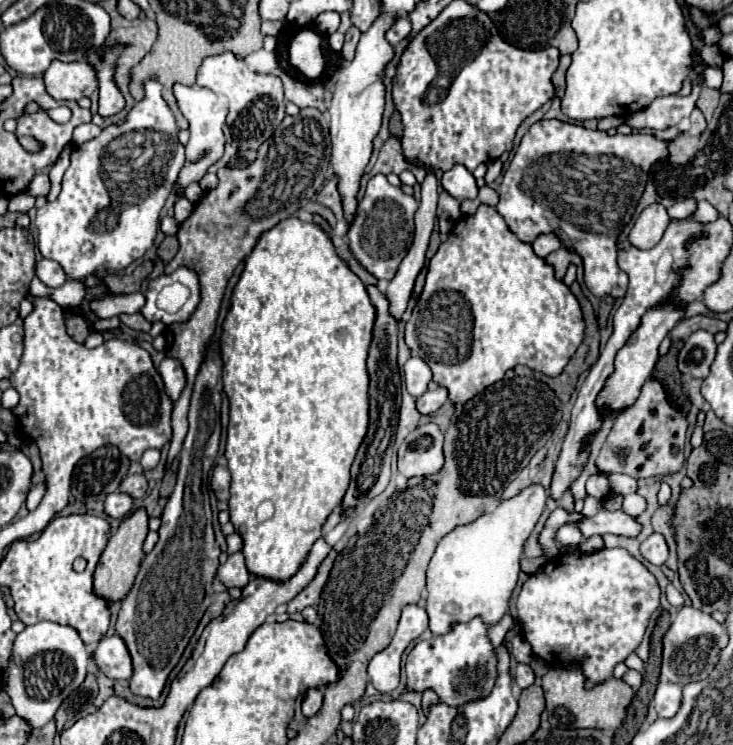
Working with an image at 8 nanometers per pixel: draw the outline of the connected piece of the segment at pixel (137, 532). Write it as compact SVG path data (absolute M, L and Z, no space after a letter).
M137 508L133 510L117 528L117 532L109 538L107 542L107 548L103 550L101 554L101 560L97 564L97 570L95 570L95 592L111 602L117 602L117 600L123 600L127 596L127 592L131 590L133 586L133 580L139 572L139 564L145 556L143 552L143 542L145 542L145 536L149 532L149 516L143 508Z

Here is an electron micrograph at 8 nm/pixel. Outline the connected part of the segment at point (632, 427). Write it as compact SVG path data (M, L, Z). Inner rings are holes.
M651 378L641 388L637 402L631 408L617 414L613 428L595 460L595 466L601 474L621 472L631 478L651 478L659 474L677 472L685 464L685 430L685 414L681 414L667 402L663 386Z

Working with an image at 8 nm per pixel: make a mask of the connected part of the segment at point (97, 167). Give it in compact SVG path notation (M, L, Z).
M145 80L143 90L143 100L131 108L123 124L109 124L97 138L73 148L71 164L61 180L59 198L37 208L37 248L43 258L61 264L67 280L85 280L97 272L123 270L153 246L159 228L159 212L185 164L185 148L177 140L179 128L161 96L161 84L157 80Z

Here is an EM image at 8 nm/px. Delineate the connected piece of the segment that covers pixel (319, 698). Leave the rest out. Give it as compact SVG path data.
M309 688L303 698L303 716L309 718L309 716L317 714L321 704L323 704L323 692L319 688Z

